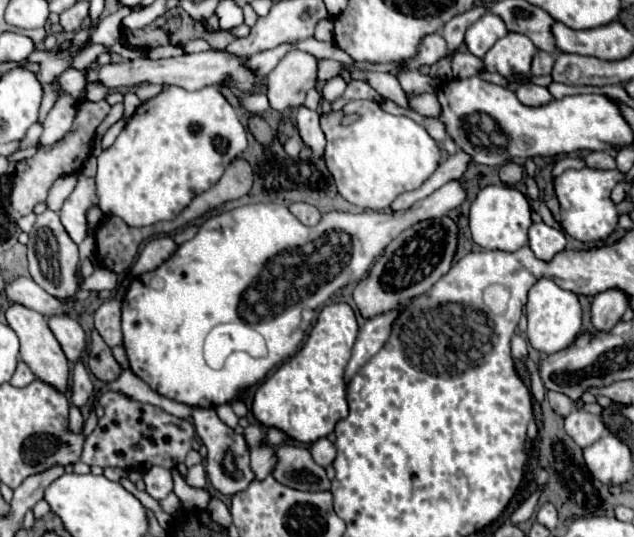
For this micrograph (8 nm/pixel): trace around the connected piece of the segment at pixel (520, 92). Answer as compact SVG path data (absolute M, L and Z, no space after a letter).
M521 85L517 91L515 91L517 99L523 103L523 105L529 105L529 107L541 107L549 101L553 101L551 93L545 89L545 87L539 87L539 85Z

